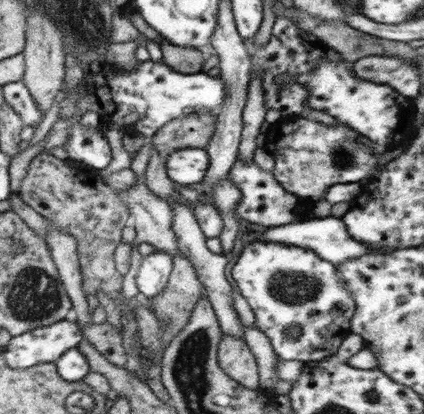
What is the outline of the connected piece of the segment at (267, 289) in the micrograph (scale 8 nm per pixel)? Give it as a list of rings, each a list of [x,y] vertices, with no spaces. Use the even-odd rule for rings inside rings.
[[[254,241],[235,257],[228,270],[234,287],[246,298],[253,309],[256,327],[264,333],[282,360],[298,360],[305,363],[321,362],[332,355],[335,344],[351,334],[350,320],[356,305],[347,286],[341,281],[336,267],[318,257],[314,251],[284,243]],[[290,327],[298,327],[294,337],[289,337]]]

